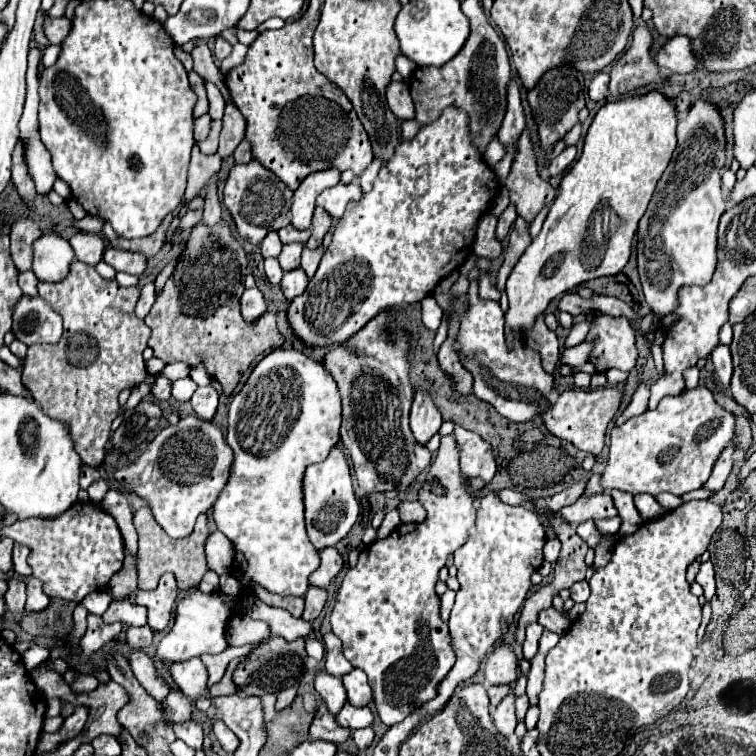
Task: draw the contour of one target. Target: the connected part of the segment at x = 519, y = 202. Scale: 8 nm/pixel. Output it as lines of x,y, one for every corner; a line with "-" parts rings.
524,128
520,142
518,142
518,156
516,162
504,182
510,192
510,202
516,207
516,212
528,222
536,218
542,206
552,204
556,198
556,188
548,180
538,176
536,168
536,154
532,148
532,138
528,128

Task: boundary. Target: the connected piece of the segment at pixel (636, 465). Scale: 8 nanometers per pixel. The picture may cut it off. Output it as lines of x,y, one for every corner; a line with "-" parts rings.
698,384
694,390
684,390
678,396
666,396
660,400
660,404
654,410
646,410
640,416
632,416
622,426
612,428
608,464
602,474
604,492
618,488
630,494
646,492
656,496
660,492
670,492
682,496
686,492
702,488
704,482
710,478
712,466
718,460
720,452
732,442
734,430
736,430
734,414
724,410
720,404
716,404
712,392
704,384

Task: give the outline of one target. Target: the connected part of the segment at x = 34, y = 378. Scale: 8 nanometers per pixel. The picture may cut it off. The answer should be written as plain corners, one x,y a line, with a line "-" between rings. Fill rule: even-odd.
74,260
64,280
38,282
38,294
62,314
64,334
58,344
28,348
22,384
46,414
68,424
82,462
98,468
104,462
112,422
120,414
118,394
148,376
142,352
150,328
134,314
140,288
122,288
116,280
106,280
92,266

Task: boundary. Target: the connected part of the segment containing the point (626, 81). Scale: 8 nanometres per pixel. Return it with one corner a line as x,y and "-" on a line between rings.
646,26
632,32
632,46
620,54
610,70
610,94
622,98
648,84
666,84
664,76
652,56
652,34

